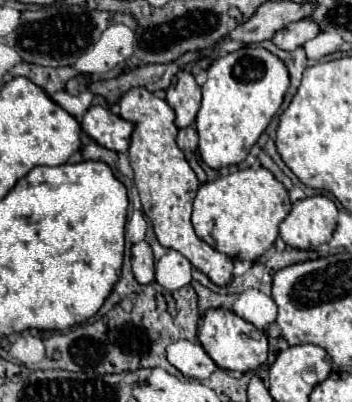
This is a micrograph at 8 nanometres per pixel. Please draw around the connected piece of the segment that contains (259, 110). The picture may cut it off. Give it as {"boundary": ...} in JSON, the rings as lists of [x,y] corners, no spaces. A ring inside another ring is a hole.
{"boundary":[[[244,47],[216,59],[208,67],[208,79],[202,85],[202,107],[196,115],[202,161],[212,169],[244,161],[248,149],[258,141],[280,109],[288,87],[290,75],[286,65],[268,49]]]}

